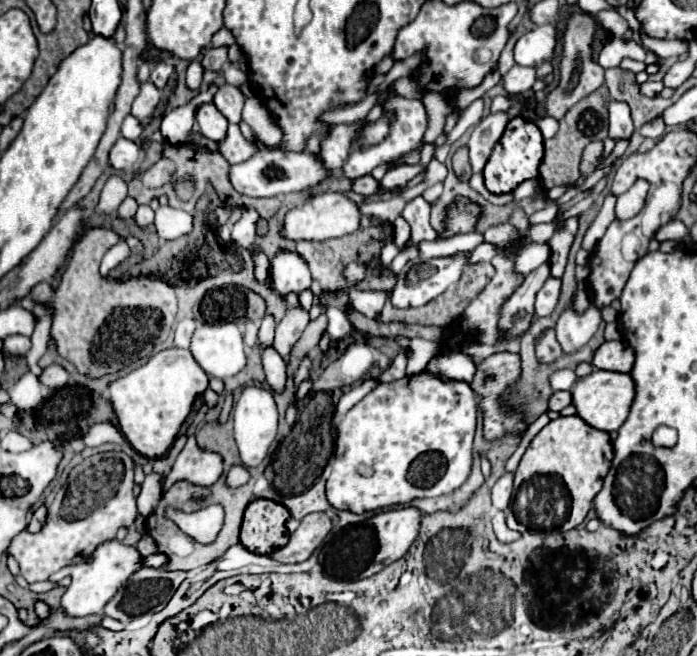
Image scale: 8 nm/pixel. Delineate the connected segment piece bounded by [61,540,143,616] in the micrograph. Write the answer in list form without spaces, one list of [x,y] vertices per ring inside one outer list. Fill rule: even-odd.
[[[119,540],[105,542],[105,544],[97,546],[91,562],[81,562],[81,564],[65,568],[65,572],[71,576],[73,582],[69,584],[67,592],[63,594],[61,604],[69,616],[97,614],[117,594],[117,588],[121,588],[121,584],[125,584],[125,580],[129,580],[129,576],[141,568],[143,568],[143,556],[139,554],[139,550],[135,546],[121,544]]]

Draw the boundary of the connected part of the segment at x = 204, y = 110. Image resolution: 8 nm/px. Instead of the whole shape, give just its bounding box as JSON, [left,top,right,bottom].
[195,102,227,142]

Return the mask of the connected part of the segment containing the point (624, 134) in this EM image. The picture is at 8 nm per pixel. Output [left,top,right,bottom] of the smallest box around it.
[609,102,635,140]

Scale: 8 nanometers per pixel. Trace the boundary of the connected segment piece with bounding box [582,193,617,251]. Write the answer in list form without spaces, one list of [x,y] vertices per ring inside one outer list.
[[[611,193],[606,196],[600,212],[584,235],[583,249],[587,251],[594,250],[597,242],[603,237],[607,227],[615,219],[616,200],[616,197]]]

